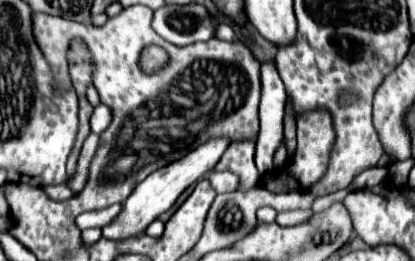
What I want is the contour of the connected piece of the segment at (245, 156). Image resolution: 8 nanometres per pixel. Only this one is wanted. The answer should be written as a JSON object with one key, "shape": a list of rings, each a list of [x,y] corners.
{"shape":[[[255,140],[245,142],[233,142],[217,162],[215,170],[229,170],[239,176],[239,188],[249,190],[255,186]]]}

